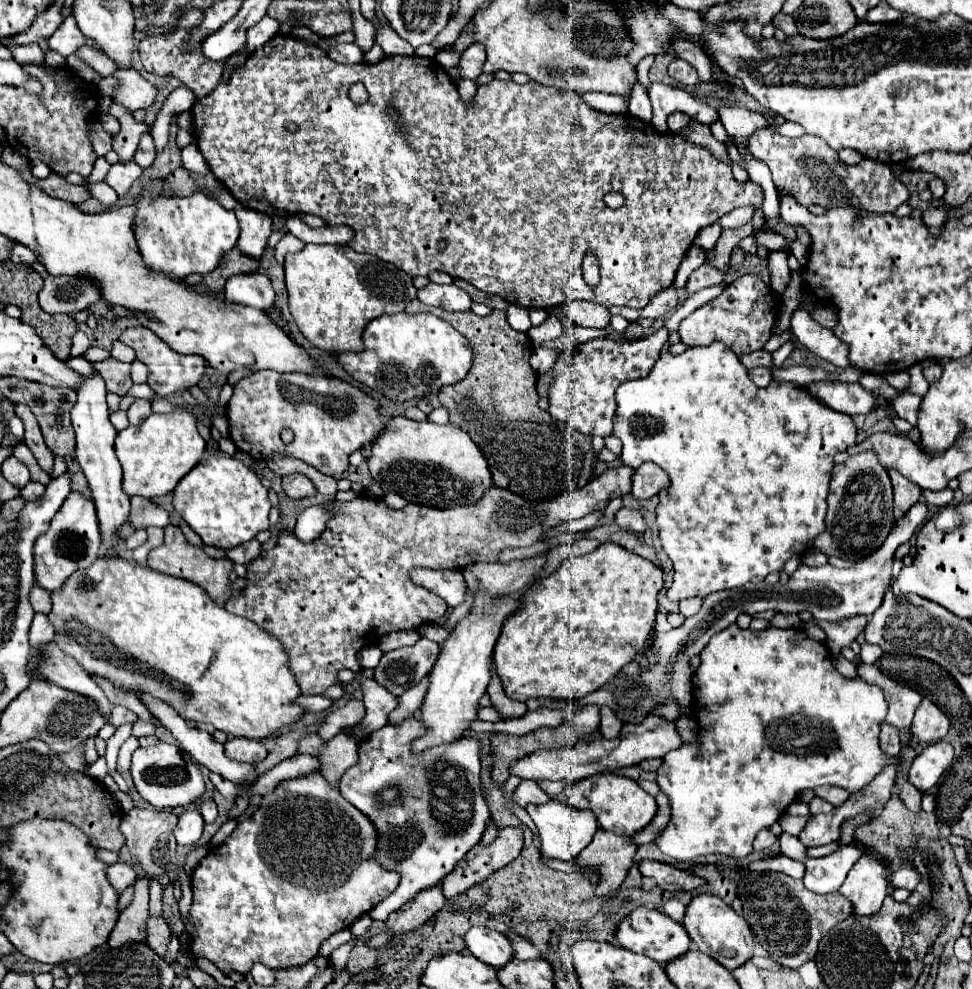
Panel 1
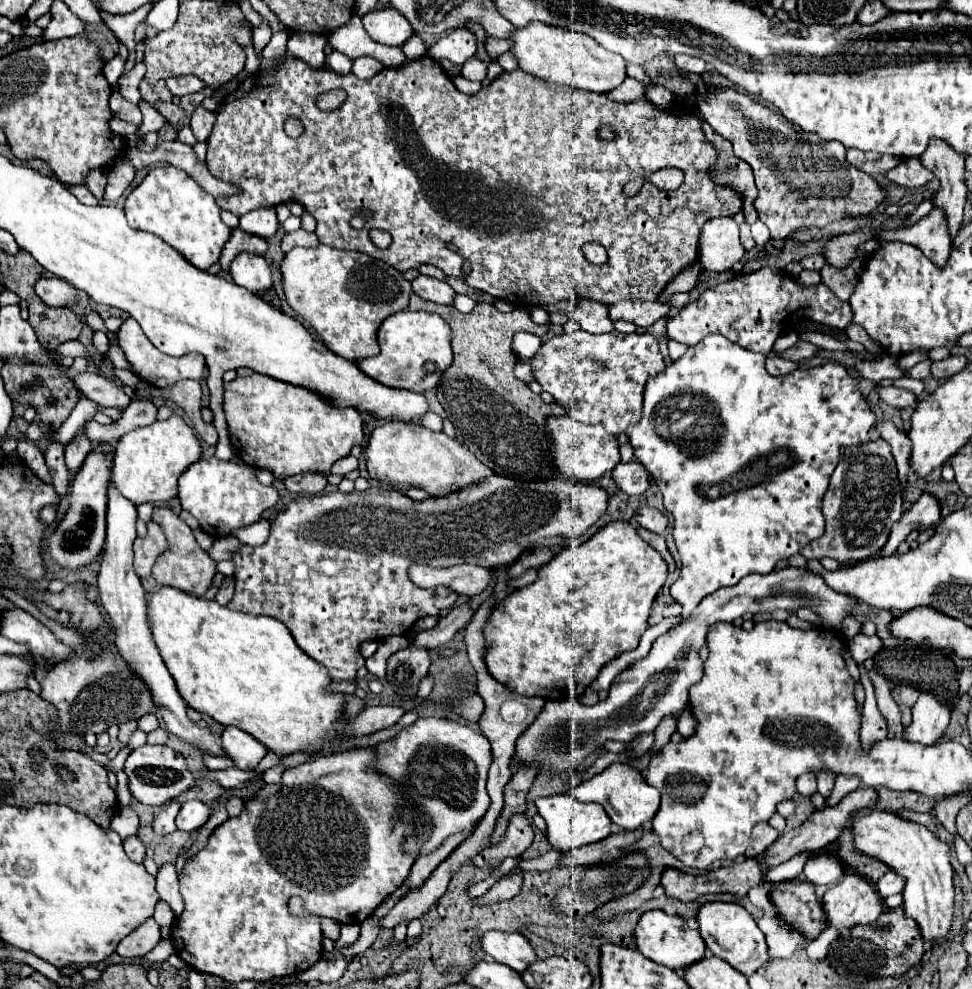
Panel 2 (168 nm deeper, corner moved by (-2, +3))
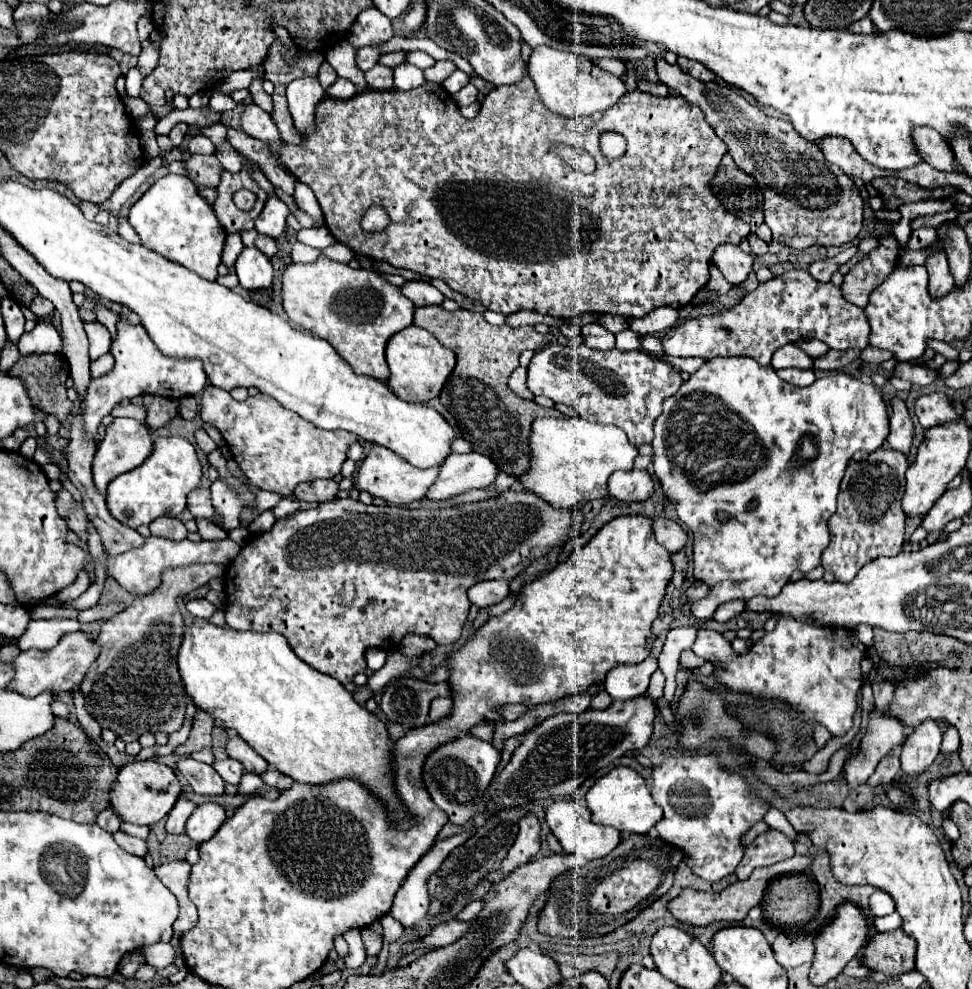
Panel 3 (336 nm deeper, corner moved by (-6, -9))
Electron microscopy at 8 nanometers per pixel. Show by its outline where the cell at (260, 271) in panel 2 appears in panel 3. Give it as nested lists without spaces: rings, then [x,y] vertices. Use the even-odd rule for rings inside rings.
[[[243,248],[243,252],[237,256],[235,270],[239,276],[239,284],[245,290],[259,290],[271,286],[273,268],[269,258],[259,248]]]

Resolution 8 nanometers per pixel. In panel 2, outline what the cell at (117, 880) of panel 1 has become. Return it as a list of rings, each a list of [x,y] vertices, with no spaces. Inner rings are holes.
[[[131,836],[129,840],[125,840],[123,846],[125,846],[127,856],[129,856],[133,862],[143,864],[143,860],[145,860],[145,848],[143,848],[143,844],[141,844],[141,840],[139,840],[137,836]]]

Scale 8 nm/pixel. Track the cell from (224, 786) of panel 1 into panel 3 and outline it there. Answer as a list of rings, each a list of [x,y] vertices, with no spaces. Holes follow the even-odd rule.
[[[225,758],[225,760],[215,760],[213,762],[213,768],[215,772],[229,784],[239,784],[241,782],[241,776],[243,776],[243,764],[237,762],[237,760],[231,760],[231,758]]]

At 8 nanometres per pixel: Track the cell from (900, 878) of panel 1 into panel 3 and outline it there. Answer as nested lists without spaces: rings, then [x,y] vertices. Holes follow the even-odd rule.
[[[873,892],[869,898],[869,910],[873,916],[887,916],[891,912],[895,912],[893,908],[893,898],[887,892]]]

